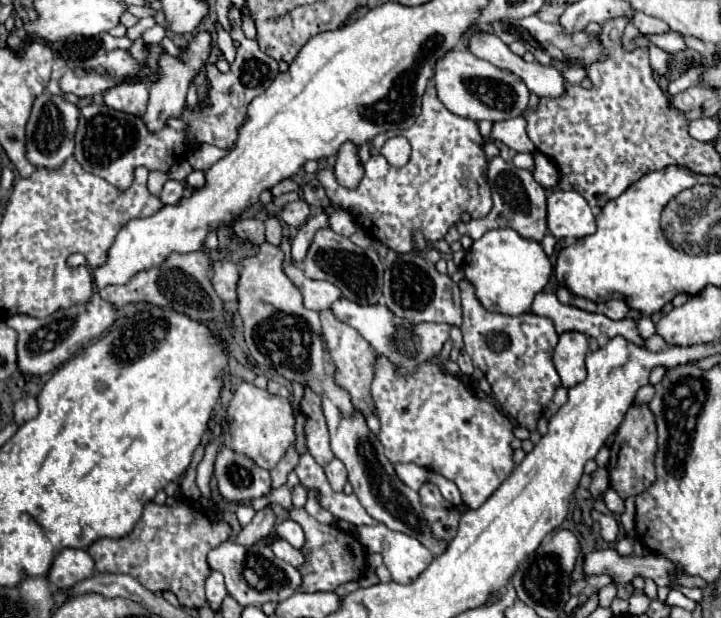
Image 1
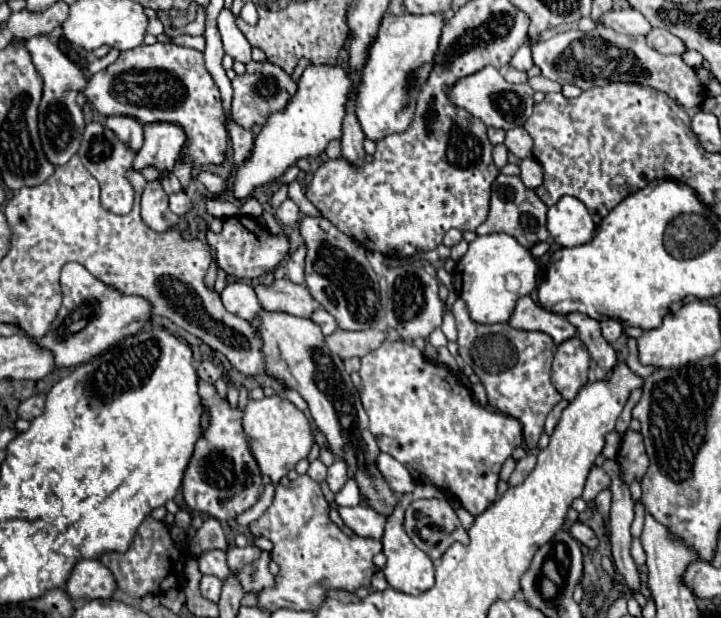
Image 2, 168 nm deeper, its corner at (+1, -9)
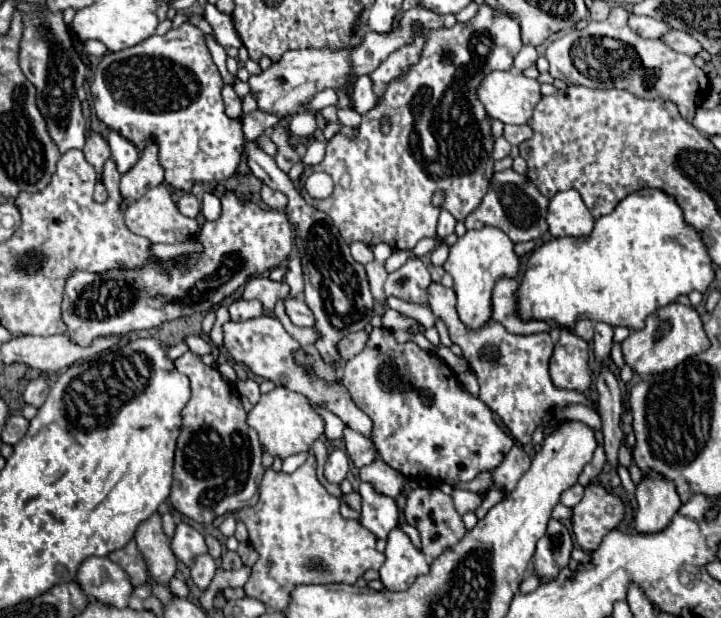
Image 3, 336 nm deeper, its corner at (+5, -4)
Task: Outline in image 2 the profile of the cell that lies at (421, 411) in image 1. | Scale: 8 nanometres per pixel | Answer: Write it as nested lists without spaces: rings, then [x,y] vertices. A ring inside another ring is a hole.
[[[383,341],[379,349],[361,357],[359,375],[359,395],[369,415],[369,429],[379,449],[403,463],[417,483],[433,483],[443,491],[451,491],[451,495],[455,495],[473,517],[483,513],[495,501],[499,481],[497,473],[501,465],[513,453],[513,449],[523,445],[523,429],[519,421],[479,405],[467,387],[463,387],[459,381],[451,381],[457,377],[447,367],[425,359],[417,347],[405,341]]]

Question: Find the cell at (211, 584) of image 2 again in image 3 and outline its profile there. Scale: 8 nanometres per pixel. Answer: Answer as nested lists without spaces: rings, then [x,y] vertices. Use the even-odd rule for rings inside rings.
[[[199,556],[191,566],[191,580],[197,584],[199,590],[207,590],[207,586],[215,578],[215,572],[217,572],[215,560],[211,556]]]

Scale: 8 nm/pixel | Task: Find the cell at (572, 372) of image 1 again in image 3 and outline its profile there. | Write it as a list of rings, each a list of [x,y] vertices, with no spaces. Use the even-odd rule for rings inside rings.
[[[561,328],[559,340],[555,344],[549,362],[549,374],[553,384],[557,388],[585,392],[591,384],[587,358],[589,358],[587,342],[581,336],[577,336],[573,330]]]

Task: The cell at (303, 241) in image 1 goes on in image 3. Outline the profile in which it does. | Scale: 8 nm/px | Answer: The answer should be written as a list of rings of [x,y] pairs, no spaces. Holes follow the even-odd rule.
[[[289,258],[287,272],[285,272],[285,282],[291,288],[291,298],[295,298],[303,292],[303,272],[301,272],[299,258]]]

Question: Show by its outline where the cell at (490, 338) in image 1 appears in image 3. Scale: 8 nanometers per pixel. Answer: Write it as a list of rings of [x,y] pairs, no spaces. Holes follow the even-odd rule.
[[[435,282],[429,286],[429,308],[437,318],[447,324],[451,340],[461,346],[463,358],[479,380],[479,400],[483,400],[503,420],[513,438],[517,438],[521,444],[531,442],[531,436],[541,424],[543,414],[553,410],[555,406],[565,406],[569,402],[583,402],[587,406],[595,406],[579,392],[561,390],[553,386],[547,368],[549,358],[553,354],[553,338],[549,332],[511,334],[507,332],[507,328],[503,328],[503,324],[495,324],[492,319],[478,329],[467,328],[459,320],[455,304],[457,296],[453,288],[445,288]]]

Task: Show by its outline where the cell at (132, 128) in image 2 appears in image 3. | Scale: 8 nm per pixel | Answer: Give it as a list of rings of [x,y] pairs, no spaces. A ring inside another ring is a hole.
[[[109,130],[107,134],[107,142],[111,146],[111,158],[115,160],[119,172],[127,172],[139,158],[139,150],[135,148],[135,144],[131,144],[131,140],[127,140],[125,136],[119,136],[119,132]]]

